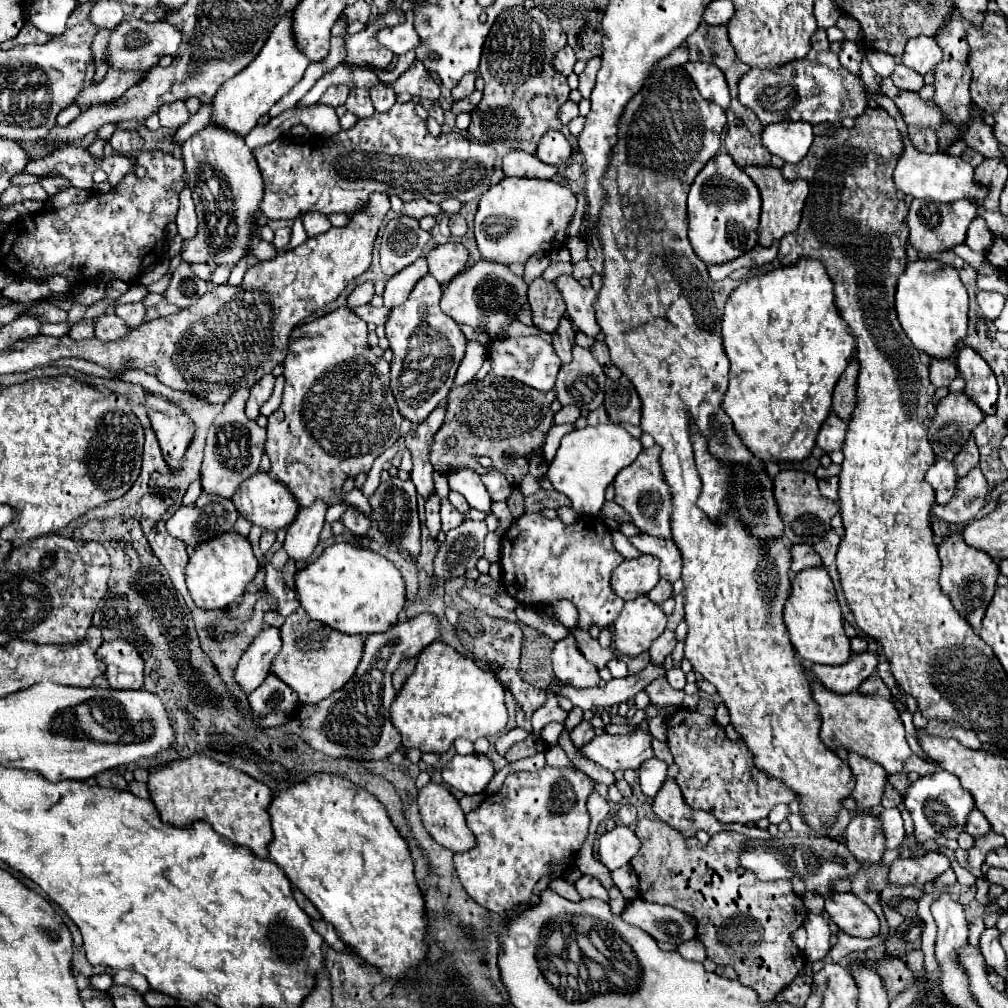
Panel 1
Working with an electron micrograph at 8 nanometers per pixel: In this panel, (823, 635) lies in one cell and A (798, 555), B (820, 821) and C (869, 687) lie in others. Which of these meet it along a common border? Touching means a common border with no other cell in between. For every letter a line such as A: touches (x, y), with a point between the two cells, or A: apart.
A: touches (810, 567)
B: touches (787, 629)
C: apart

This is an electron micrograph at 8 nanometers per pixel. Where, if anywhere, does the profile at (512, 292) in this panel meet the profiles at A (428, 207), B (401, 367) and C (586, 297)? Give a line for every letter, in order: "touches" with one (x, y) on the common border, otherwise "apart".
A: apart
B: touches (444, 312)
C: apart

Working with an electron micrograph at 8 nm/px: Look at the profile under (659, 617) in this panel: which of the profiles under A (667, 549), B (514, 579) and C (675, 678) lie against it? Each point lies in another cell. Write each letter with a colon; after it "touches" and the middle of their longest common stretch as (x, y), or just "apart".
A: apart
B: touches (618, 614)
C: apart

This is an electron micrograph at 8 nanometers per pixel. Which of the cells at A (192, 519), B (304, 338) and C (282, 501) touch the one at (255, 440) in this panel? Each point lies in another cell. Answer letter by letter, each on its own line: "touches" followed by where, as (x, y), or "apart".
A: touches (216, 494)
B: touches (265, 439)
C: touches (243, 481)

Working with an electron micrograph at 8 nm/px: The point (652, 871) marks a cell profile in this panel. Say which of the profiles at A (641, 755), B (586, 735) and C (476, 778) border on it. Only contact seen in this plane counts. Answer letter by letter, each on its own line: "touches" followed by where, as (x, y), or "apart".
A: apart
B: apart
C: apart

